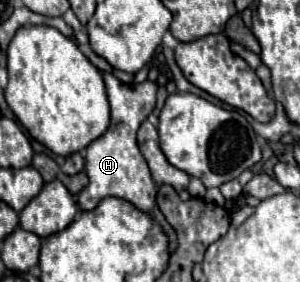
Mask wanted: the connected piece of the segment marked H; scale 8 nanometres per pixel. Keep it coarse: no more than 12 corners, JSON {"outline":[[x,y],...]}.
{"outline":[[104,73],[108,131],[88,145],[78,207],[120,197],[152,215],[156,183],[136,133],[156,83]]}

